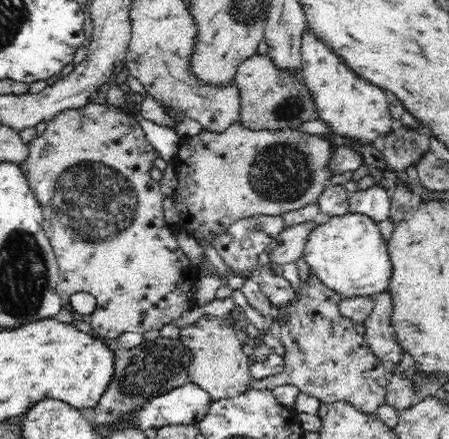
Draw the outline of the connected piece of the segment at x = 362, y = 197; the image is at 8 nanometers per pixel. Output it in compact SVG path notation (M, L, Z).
M373 185L367 189L350 193L348 212L364 214L378 224L390 217L390 199L389 190Z

